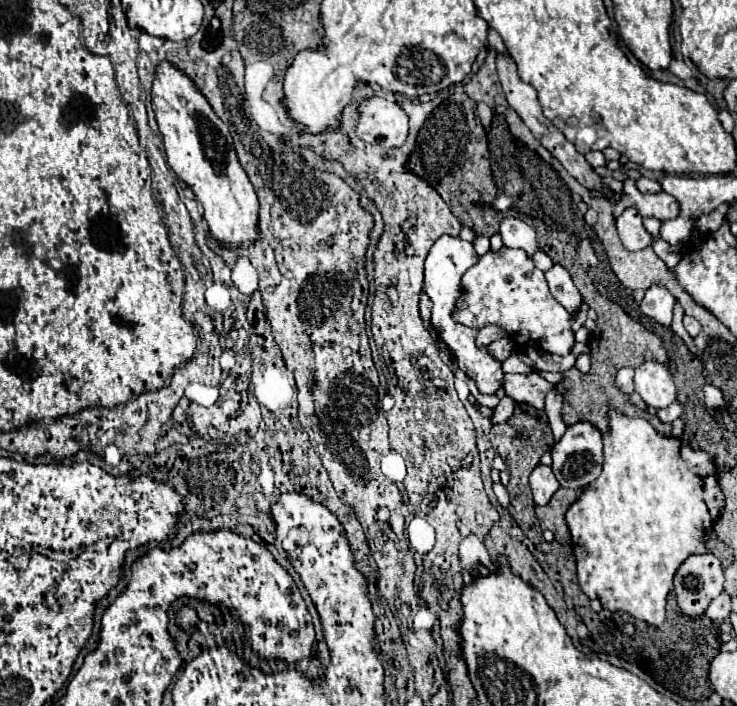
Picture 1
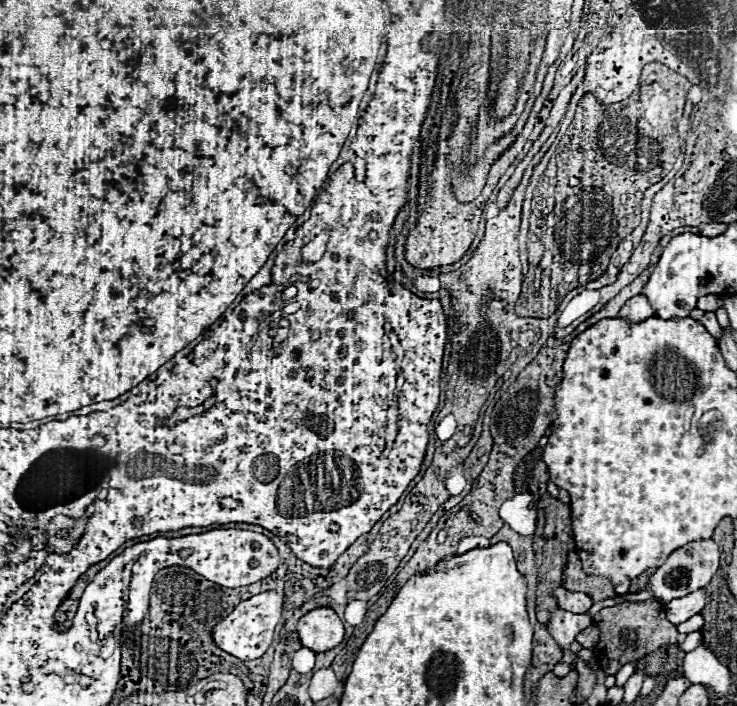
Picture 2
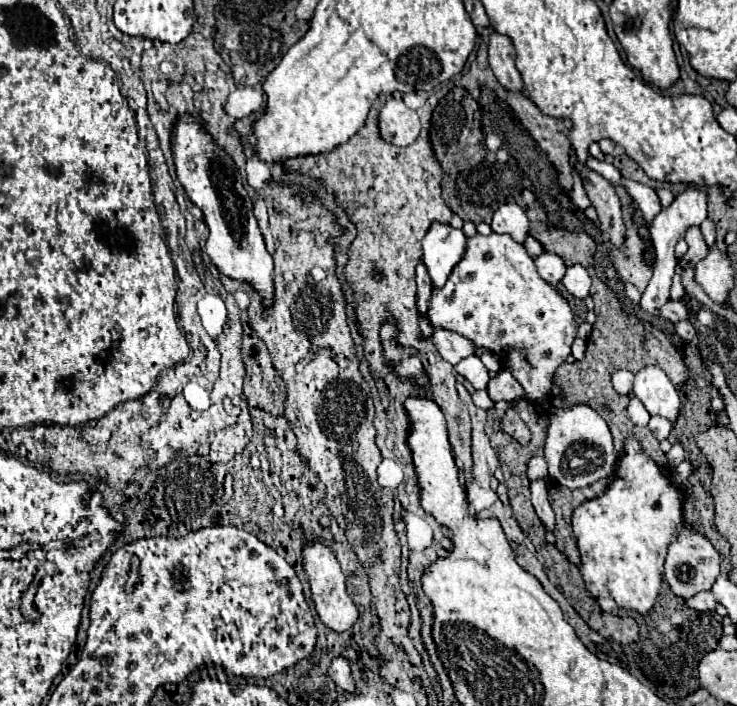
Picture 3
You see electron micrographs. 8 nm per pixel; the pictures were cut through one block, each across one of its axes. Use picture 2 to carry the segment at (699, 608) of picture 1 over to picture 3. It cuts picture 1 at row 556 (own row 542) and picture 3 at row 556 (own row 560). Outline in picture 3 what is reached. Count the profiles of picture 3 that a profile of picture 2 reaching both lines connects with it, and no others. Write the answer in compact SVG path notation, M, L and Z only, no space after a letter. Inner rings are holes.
M684 524L676 534L676 538L668 544L668 554L664 560L664 576L672 592L680 598L690 598L702 590L710 590L718 574L720 574L720 554L716 552L716 548L704 534L696 532L690 524Z

